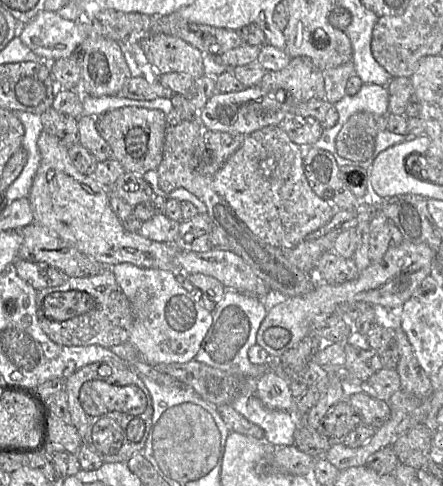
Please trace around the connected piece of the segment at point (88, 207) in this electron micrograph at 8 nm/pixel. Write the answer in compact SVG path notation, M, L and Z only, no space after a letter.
M42 131L37 146L40 152L40 165L27 197L34 217L33 223L40 224L105 267L130 263L145 269L177 272L177 249L174 245L151 241L138 232L126 231L122 221L112 211L109 190L100 186L93 176L83 175L74 167L65 145Z

